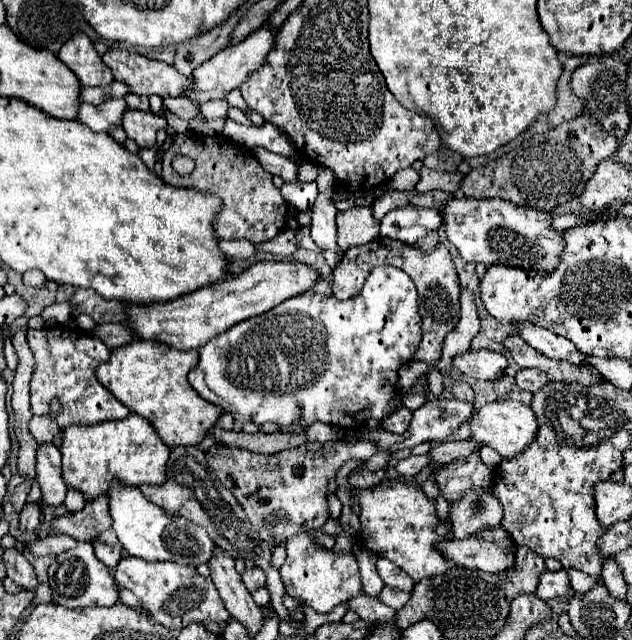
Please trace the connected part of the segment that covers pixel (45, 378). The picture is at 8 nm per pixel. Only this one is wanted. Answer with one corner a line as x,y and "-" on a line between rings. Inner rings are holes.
54,326
28,330
26,342
34,354
34,372
30,378
30,412
40,416
50,414
50,402
58,398
60,412
54,414
54,420
60,430
68,426
88,426
106,420
120,420
130,414
130,410
120,404
96,378
96,368
110,358
110,348
92,334
74,332
74,326

